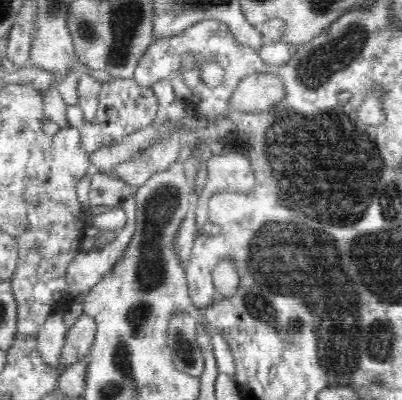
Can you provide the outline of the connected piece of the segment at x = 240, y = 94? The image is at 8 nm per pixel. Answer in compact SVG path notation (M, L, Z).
M269 73L251 74L242 78L230 98L230 108L237 113L270 109L285 96L283 81Z

